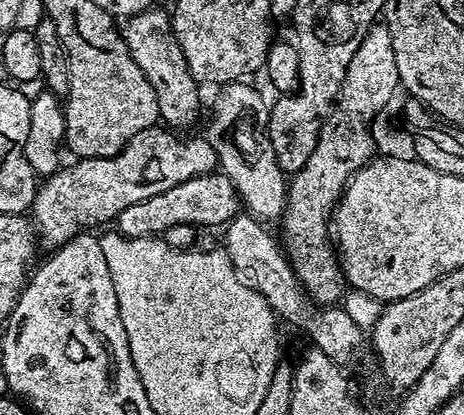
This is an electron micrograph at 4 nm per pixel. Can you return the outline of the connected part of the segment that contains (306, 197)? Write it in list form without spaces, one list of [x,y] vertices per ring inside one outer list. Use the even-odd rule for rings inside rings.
[[[376,22],[348,62],[344,86],[328,122],[324,122],[324,130],[320,130],[312,158],[308,158],[299,172],[293,173],[286,189],[286,209],[280,221],[280,247],[290,261],[290,269],[302,283],[303,292],[319,306],[334,306],[341,301],[338,299],[344,289],[344,277],[332,239],[332,217],[350,179],[375,155],[371,132],[373,120],[398,83],[390,32],[383,23]]]

